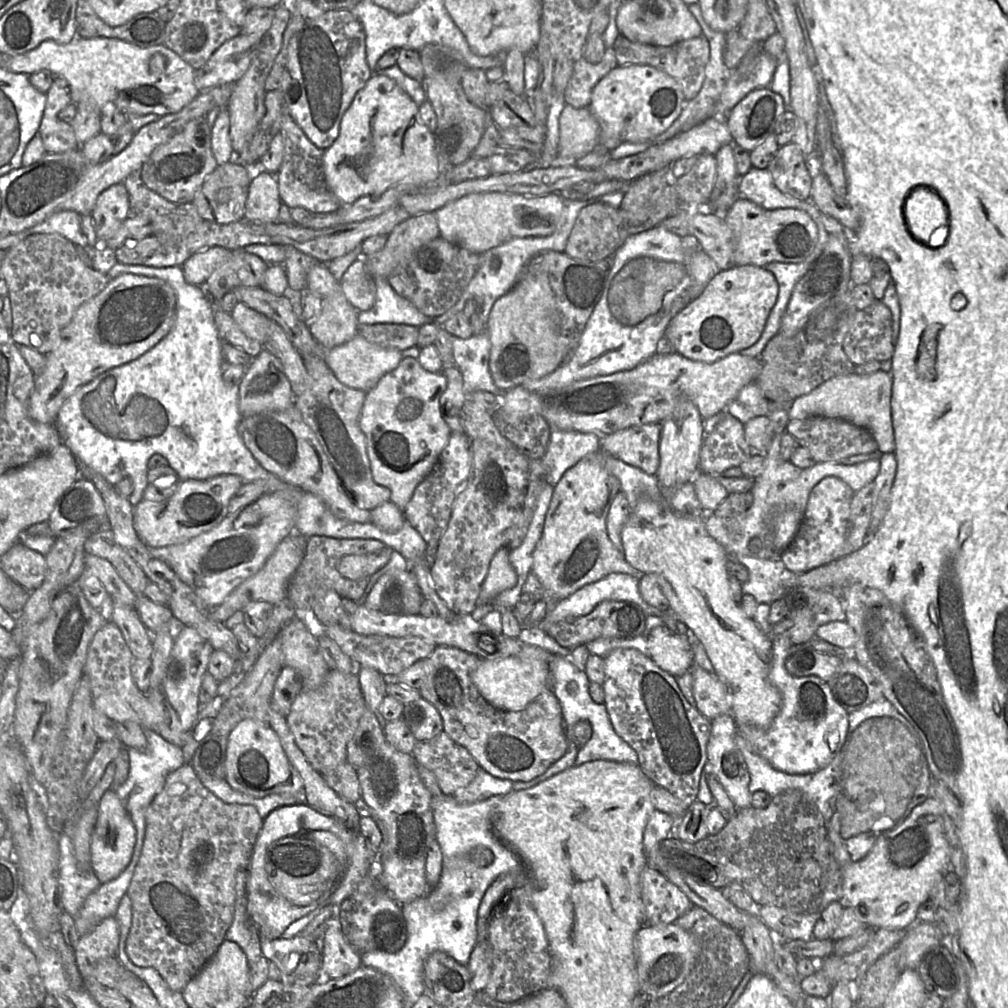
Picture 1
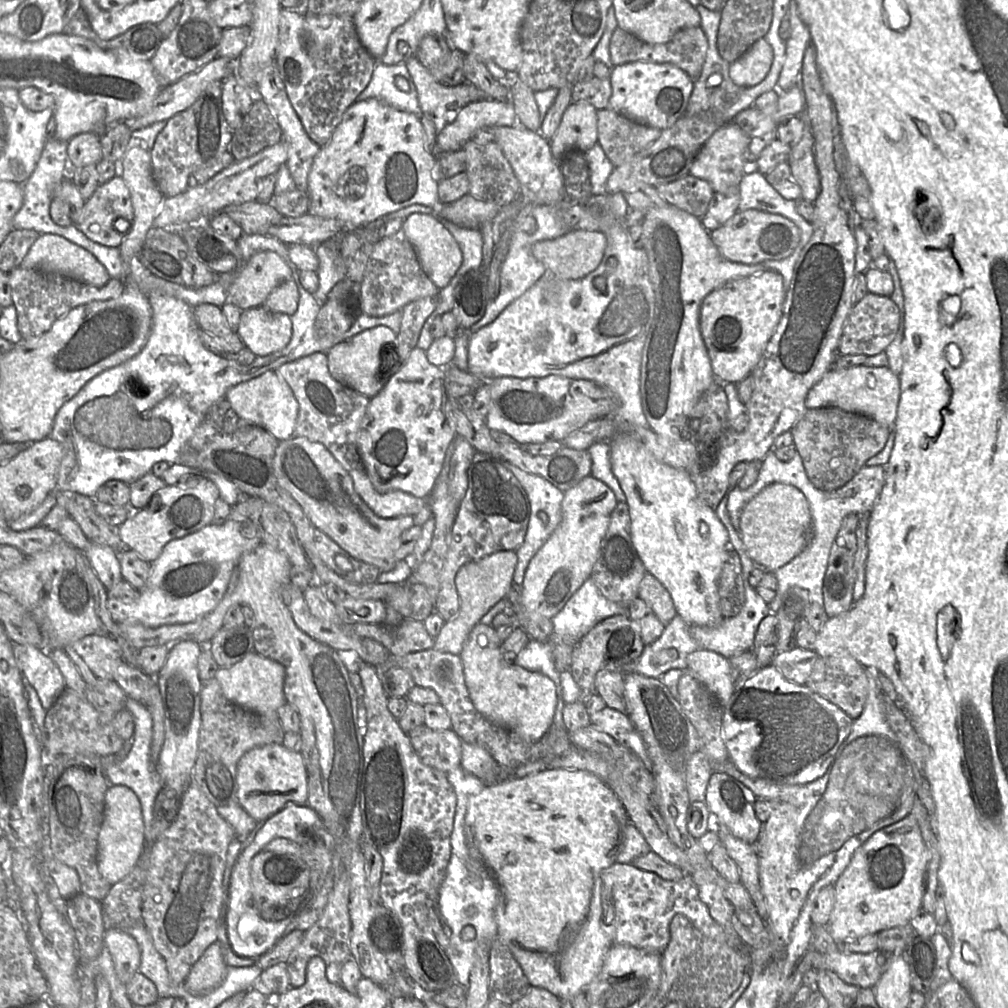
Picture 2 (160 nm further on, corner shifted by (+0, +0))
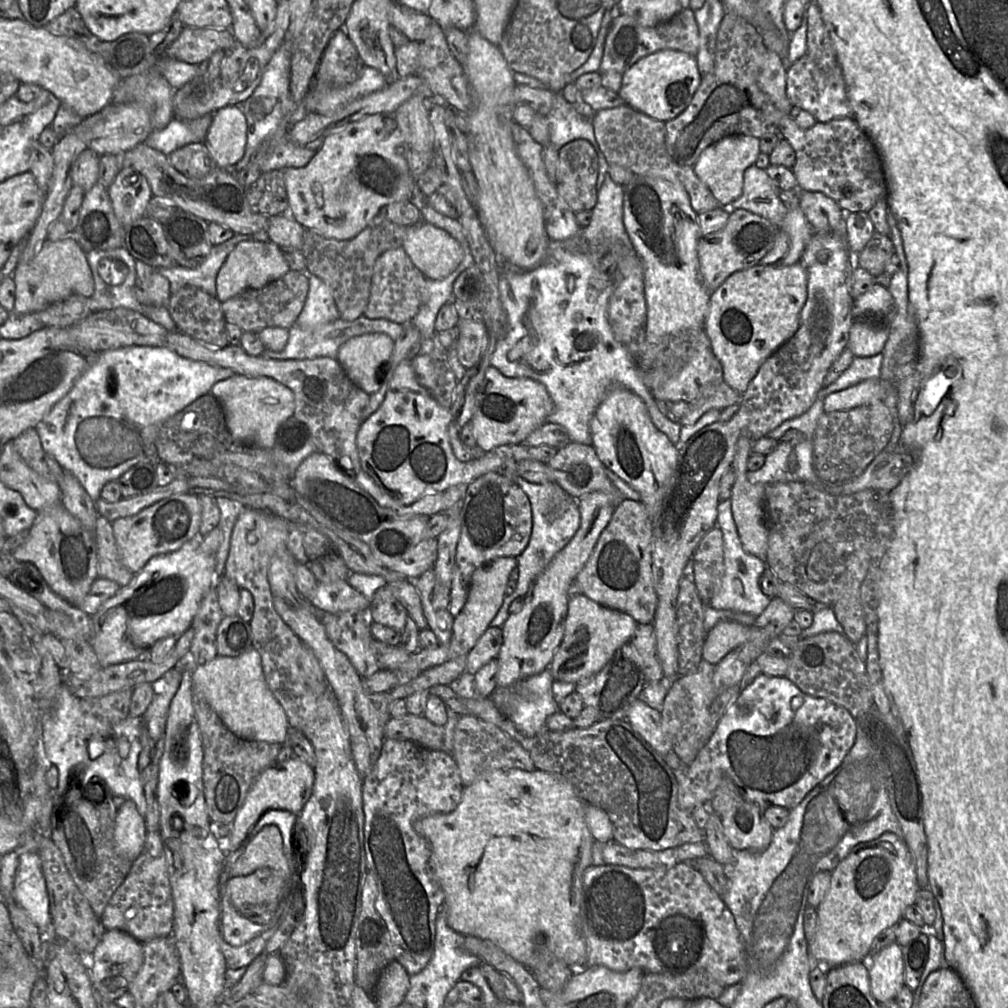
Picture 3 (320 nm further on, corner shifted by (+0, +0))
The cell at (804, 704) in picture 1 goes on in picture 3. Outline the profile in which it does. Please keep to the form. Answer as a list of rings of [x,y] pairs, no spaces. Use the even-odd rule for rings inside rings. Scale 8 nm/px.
[[[760,674],[729,706],[695,760],[687,769],[676,771],[678,804],[692,812],[698,805],[710,802],[720,783],[730,779],[745,800],[758,804],[762,810],[771,805],[791,810],[841,765],[855,744],[856,733],[856,719],[842,706],[803,693],[786,677]]]

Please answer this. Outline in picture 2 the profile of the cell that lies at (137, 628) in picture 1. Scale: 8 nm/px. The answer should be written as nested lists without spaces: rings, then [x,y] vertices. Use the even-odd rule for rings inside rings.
[[[91,542],[84,554],[106,590],[123,580],[117,554],[111,547]]]

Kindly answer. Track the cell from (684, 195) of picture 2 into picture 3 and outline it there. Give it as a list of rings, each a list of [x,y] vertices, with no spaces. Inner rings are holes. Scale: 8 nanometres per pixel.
[[[628,104],[599,110],[591,120],[596,140],[609,165],[621,166],[635,175],[681,184],[689,194],[691,206],[698,215],[722,207],[710,189],[699,179],[693,166],[680,166],[671,159],[665,144],[665,122],[653,119]]]

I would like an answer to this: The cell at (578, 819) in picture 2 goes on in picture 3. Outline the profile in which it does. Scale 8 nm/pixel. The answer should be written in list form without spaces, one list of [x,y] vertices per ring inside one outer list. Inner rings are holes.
[[[516,768],[511,769],[496,769],[492,771],[485,772],[481,774],[471,785],[464,787],[462,792],[462,797],[457,805],[457,807],[449,812],[449,813],[439,813],[434,815],[429,815],[426,817],[423,817],[421,819],[416,820],[413,823],[414,830],[424,838],[426,838],[430,844],[431,847],[431,856],[430,856],[430,865],[433,872],[433,875],[437,879],[441,889],[444,892],[444,903],[442,906],[442,909],[444,910],[444,913],[446,915],[446,920],[448,926],[458,932],[462,935],[472,935],[478,938],[481,938],[483,940],[487,940],[495,944],[497,947],[499,947],[502,951],[504,951],[507,955],[511,956],[515,961],[523,965],[524,967],[528,968],[530,970],[531,967],[534,966],[534,955],[535,955],[535,940],[538,936],[544,937],[547,946],[551,950],[551,952],[561,961],[563,961],[567,966],[569,966],[572,969],[582,969],[585,967],[587,963],[587,957],[588,957],[588,951],[587,951],[587,945],[585,942],[585,939],[582,935],[581,931],[581,912],[582,912],[582,900],[583,900],[583,888],[582,888],[582,882],[583,882],[583,874],[584,871],[592,864],[592,848],[595,843],[594,838],[591,835],[591,832],[588,828],[588,825],[585,820],[585,803],[582,799],[578,797],[578,795],[575,793],[573,785],[563,776],[559,774],[549,773],[546,771],[541,770],[534,770],[534,771],[524,771]]]

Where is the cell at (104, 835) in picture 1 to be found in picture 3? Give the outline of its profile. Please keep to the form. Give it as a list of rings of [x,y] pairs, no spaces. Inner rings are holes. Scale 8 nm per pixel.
[[[129,799],[121,801],[115,817],[113,834],[116,853],[129,860],[135,861],[140,855],[146,838],[145,819]]]

